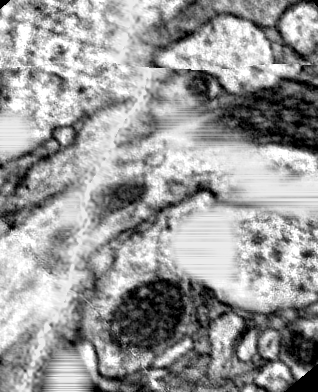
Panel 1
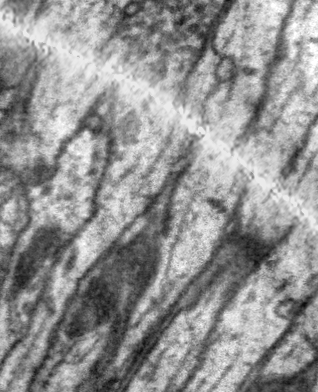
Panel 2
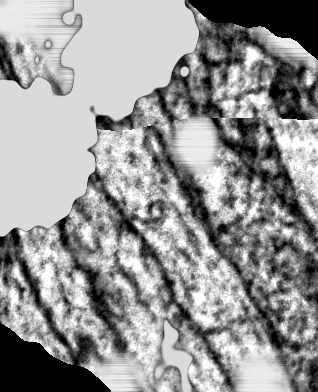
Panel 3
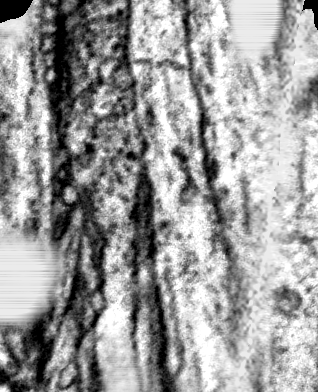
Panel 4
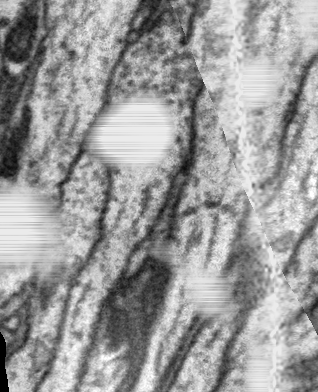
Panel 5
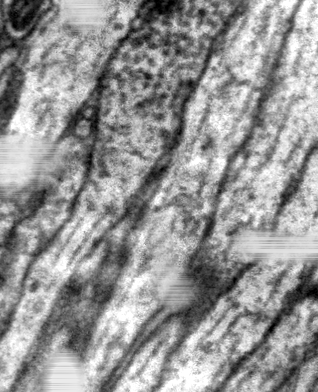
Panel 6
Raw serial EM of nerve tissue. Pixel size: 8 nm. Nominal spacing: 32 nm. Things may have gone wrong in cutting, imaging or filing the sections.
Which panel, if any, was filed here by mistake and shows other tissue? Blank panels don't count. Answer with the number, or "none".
1

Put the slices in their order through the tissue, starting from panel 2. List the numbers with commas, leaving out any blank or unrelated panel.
2, 5, 6, 3, 4

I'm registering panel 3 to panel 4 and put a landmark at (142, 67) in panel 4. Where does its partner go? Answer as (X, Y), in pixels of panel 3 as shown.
(246, 315)

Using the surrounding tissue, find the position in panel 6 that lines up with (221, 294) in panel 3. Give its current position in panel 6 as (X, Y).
(217, 99)

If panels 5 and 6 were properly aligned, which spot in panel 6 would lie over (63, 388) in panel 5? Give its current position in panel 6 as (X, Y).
(10, 360)

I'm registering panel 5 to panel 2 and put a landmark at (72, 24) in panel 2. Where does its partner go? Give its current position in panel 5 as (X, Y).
(76, 57)

